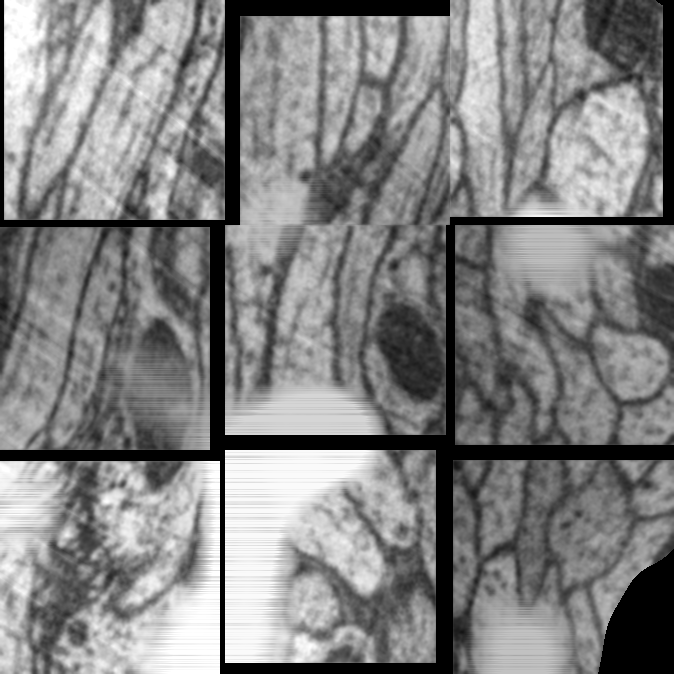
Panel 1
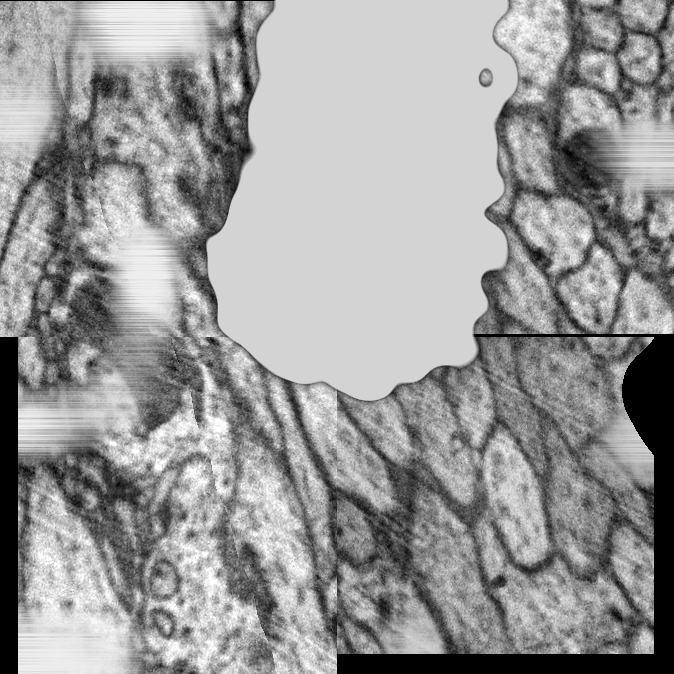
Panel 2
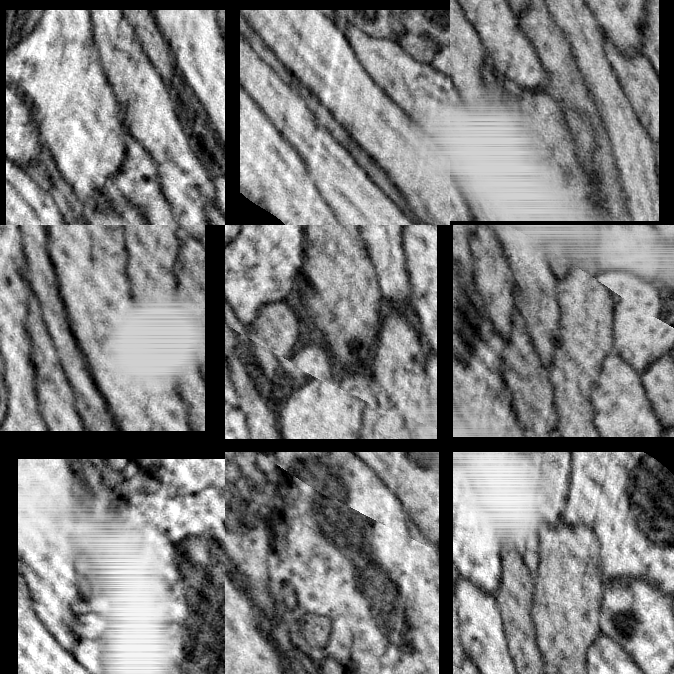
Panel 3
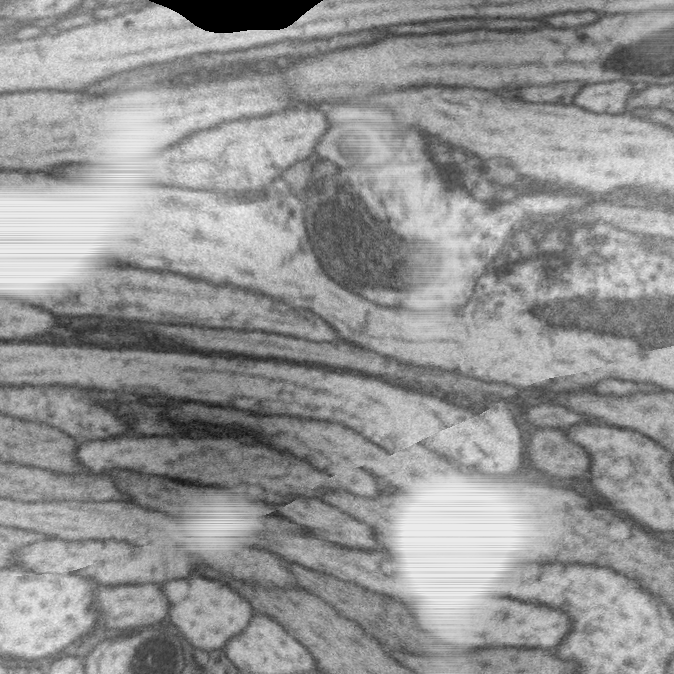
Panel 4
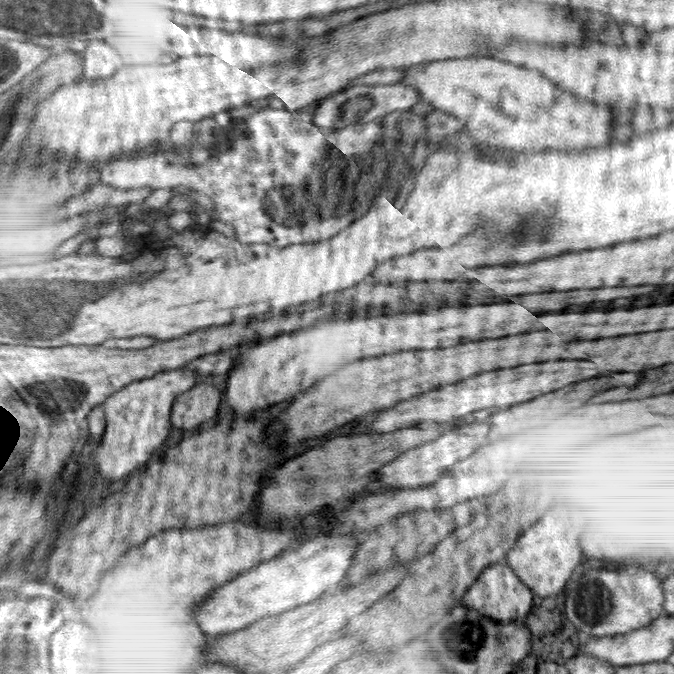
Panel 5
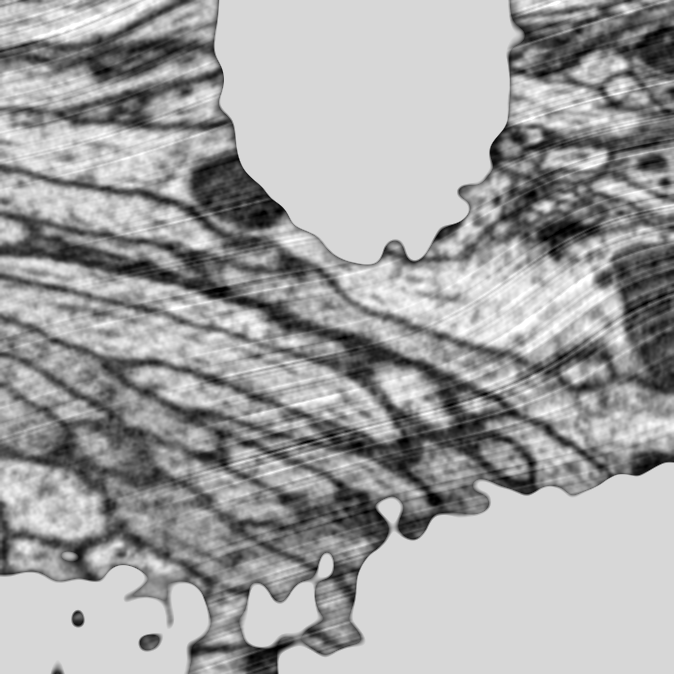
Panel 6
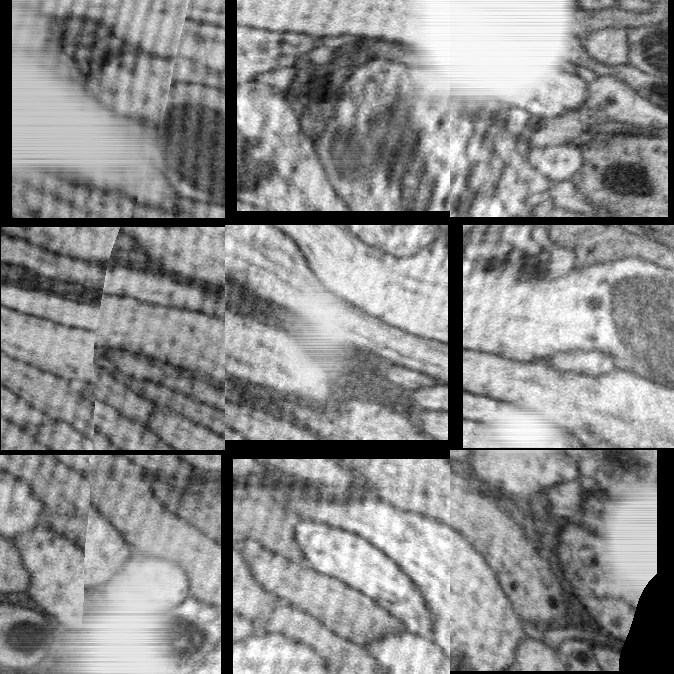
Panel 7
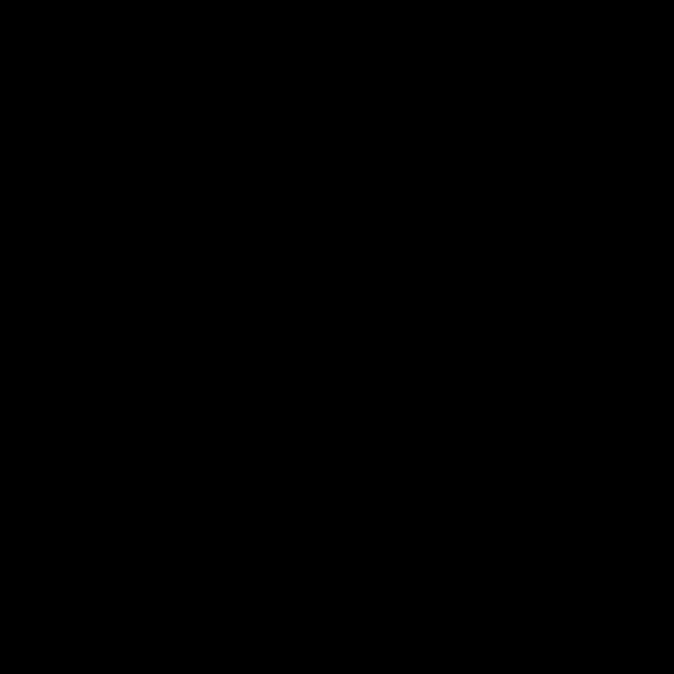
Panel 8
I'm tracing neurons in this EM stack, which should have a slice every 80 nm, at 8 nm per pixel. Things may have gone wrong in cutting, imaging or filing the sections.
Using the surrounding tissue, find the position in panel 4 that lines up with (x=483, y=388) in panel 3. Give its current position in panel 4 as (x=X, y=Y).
(x=220, y=468)

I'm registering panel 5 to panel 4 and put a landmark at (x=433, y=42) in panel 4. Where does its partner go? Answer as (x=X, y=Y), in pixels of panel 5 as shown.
(x=244, y=37)

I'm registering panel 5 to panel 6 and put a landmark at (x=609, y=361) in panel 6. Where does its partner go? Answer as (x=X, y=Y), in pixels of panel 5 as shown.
(x=99, y=335)

